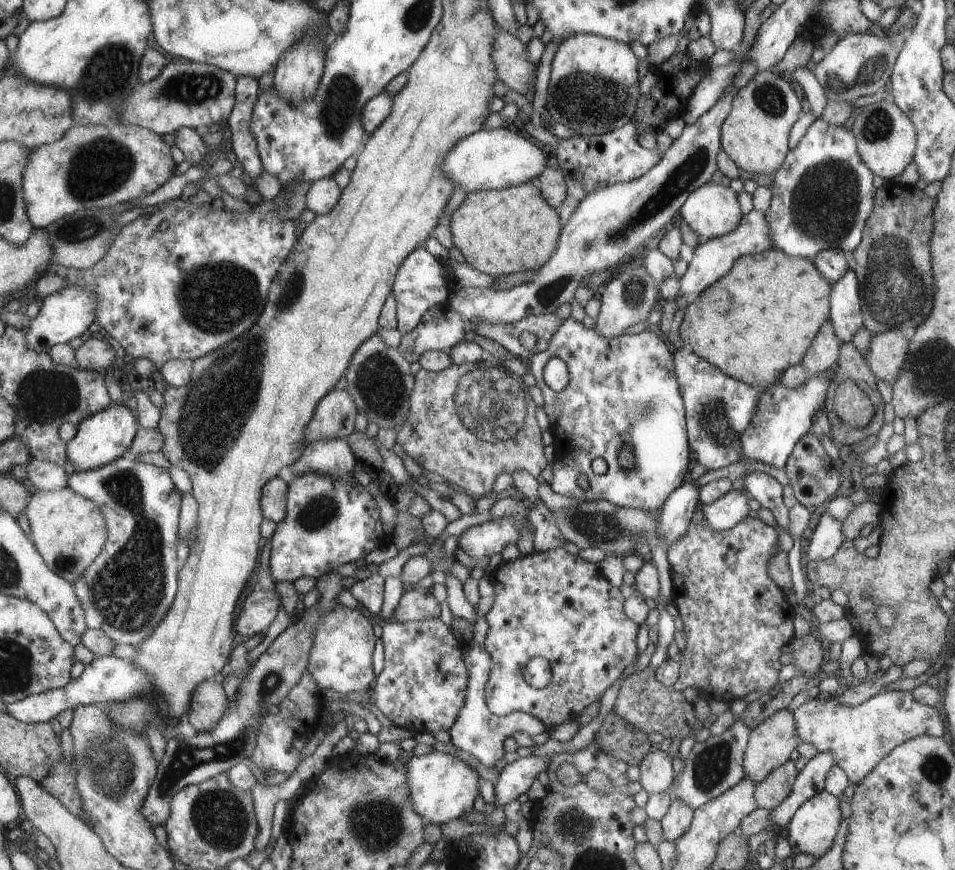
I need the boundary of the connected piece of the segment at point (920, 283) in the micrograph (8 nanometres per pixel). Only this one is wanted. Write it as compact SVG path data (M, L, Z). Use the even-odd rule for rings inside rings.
M887 180L876 189L876 208L866 221L861 244L853 250L856 259L853 271L859 282L863 326L872 334L900 329L912 336L932 312L936 286L932 278L930 240L935 208L935 198L914 186Z

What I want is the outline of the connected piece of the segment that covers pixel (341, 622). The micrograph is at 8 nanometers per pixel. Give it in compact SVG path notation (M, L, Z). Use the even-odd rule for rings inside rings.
M338 604L333 611L321 617L315 633L315 642L309 658L309 673L320 690L336 690L340 694L366 690L375 680L372 670L372 650L377 638L368 618L358 610Z

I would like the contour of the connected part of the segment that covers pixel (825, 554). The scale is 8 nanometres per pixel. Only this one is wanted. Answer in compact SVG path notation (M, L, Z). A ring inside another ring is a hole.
M825 512L810 540L808 552L802 556L804 562L818 562L830 558L840 548L844 539L841 522Z

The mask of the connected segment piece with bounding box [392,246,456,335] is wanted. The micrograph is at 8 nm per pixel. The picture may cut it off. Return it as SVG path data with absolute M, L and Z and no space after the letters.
M424 246L409 254L401 266L393 284L393 296L397 302L397 328L405 335L420 324L424 314L436 305L444 304L456 289L451 280L444 276L444 266L436 255L430 254Z

